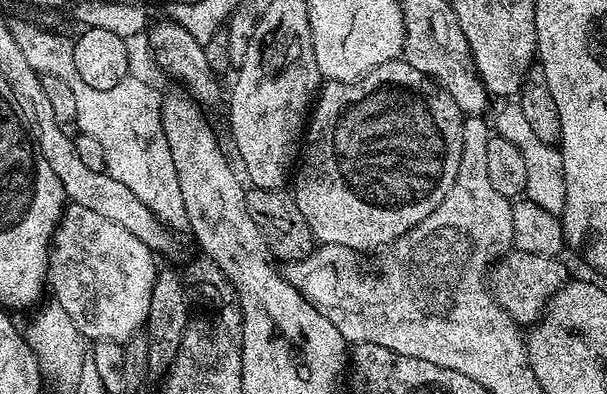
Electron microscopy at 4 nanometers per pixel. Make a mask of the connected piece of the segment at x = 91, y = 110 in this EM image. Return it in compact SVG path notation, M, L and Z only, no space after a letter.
M73 79L75 127L101 144L111 176L146 205L161 224L172 230L187 229L182 190L178 186L178 174L174 170L170 146L160 131L157 109L154 104L152 108L151 102L144 97L143 86L132 83L119 84L114 86L114 90L94 90L81 80Z

